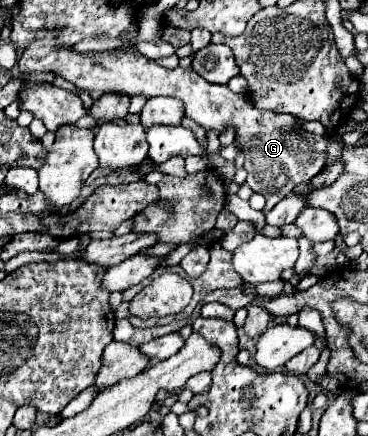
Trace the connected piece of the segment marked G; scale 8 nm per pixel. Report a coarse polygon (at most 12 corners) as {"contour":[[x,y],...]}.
{"contour":[[39,31],[25,75],[85,91],[169,95],[205,129],[237,127],[263,213],[327,163],[293,115],[139,53],[87,57]]}

